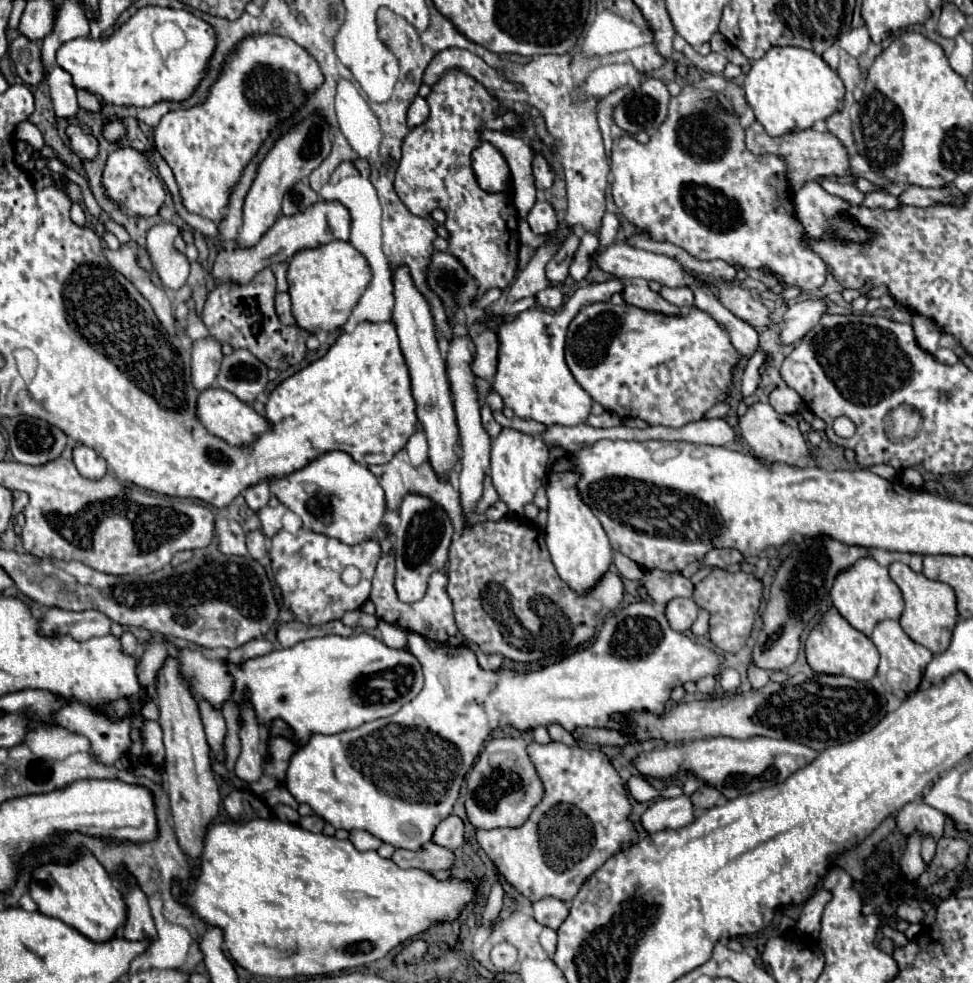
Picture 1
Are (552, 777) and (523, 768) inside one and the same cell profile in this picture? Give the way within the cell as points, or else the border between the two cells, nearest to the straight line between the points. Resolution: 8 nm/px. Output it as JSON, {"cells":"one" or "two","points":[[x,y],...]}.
{"cells":"two","points":[[476,830],[488,831],[498,828],[521,827],[531,816],[533,809],[543,800],[543,782],[527,753],[529,739]]}

